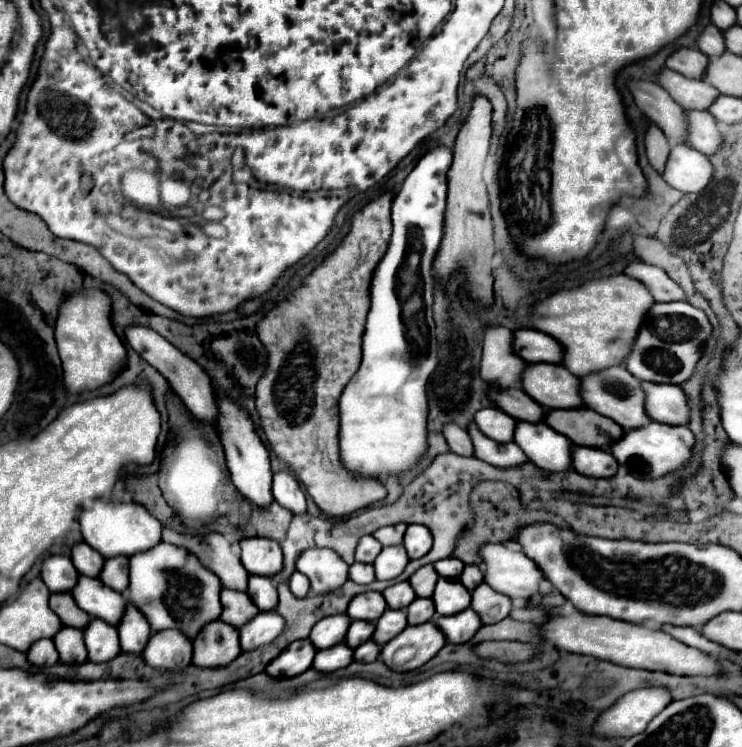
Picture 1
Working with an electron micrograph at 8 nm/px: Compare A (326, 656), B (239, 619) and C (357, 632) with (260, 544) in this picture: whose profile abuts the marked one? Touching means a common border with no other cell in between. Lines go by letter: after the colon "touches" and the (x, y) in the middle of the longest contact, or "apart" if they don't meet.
A: apart
B: apart
C: apart

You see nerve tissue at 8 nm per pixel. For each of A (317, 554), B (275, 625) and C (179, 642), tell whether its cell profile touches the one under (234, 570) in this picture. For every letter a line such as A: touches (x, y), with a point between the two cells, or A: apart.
A: apart
B: apart
C: apart

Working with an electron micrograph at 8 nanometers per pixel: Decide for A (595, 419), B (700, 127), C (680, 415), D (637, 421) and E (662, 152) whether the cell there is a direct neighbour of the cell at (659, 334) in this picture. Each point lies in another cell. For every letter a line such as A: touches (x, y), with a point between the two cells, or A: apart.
A: apart
B: apart
C: touches (661, 383)
D: touches (632, 374)
E: apart

